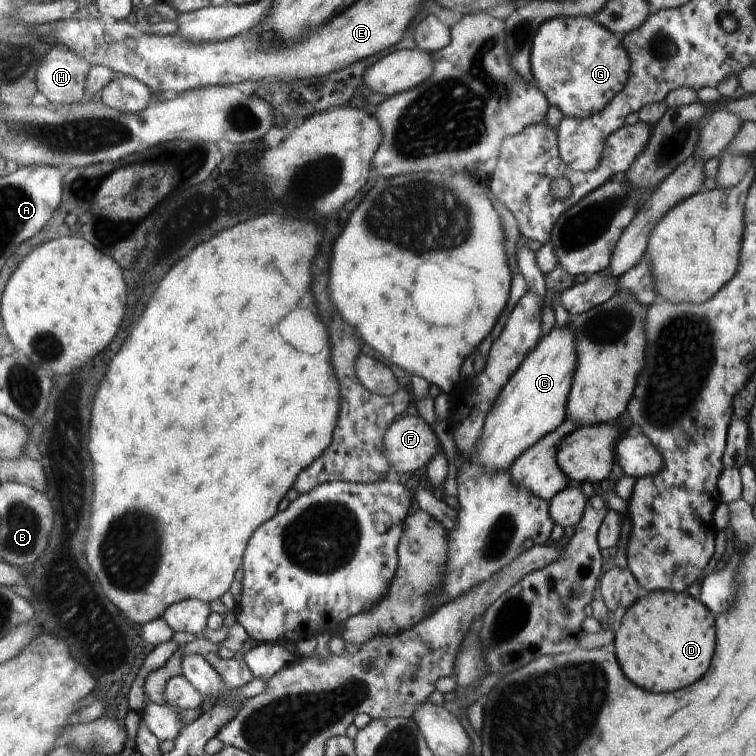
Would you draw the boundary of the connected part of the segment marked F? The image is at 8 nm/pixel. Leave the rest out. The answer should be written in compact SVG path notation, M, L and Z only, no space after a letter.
M420 416L396 420L386 430L382 442L391 472L400 476L427 467L434 452L443 450L436 432Z

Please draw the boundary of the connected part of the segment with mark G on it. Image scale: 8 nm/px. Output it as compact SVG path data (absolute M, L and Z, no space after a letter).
M560 16L546 20L535 33L530 63L535 86L544 94L549 106L557 107L563 118L584 120L602 112L610 100L622 92L629 72L629 57L622 42L613 33L602 27L594 18Z

